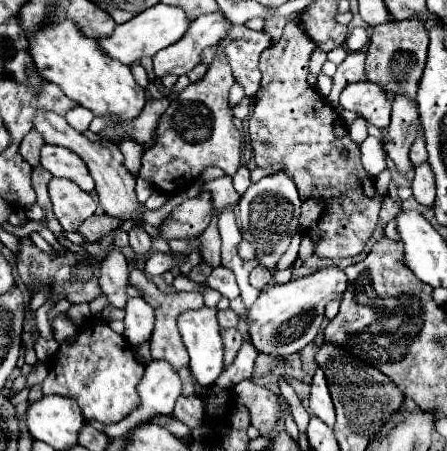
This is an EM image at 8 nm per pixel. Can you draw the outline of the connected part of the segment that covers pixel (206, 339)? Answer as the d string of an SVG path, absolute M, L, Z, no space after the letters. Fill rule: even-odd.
M201 307L197 311L185 311L183 315L179 315L177 325L179 325L179 333L183 337L183 343L189 351L189 357L191 357L189 369L191 369L195 381L201 387L213 385L223 369L223 341L221 341L219 325L217 325L217 309Z

